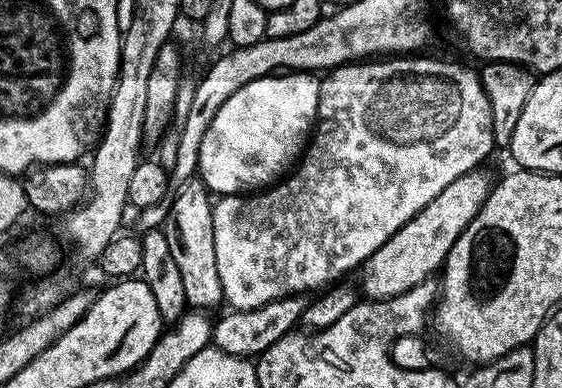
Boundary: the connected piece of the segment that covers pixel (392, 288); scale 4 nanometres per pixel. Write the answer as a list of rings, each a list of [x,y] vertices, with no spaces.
[[[484,167],[464,173],[450,187],[446,187],[428,204],[417,217],[411,217],[374,255],[370,255],[362,266],[364,273],[363,296],[370,301],[385,301],[391,297],[418,287],[418,283],[429,280],[432,272],[439,270],[448,257],[450,247],[458,243],[466,227],[478,215],[490,192],[490,180]]]

